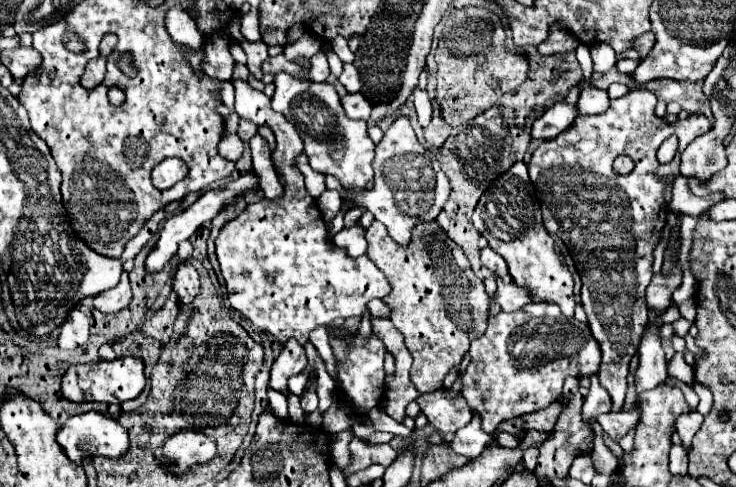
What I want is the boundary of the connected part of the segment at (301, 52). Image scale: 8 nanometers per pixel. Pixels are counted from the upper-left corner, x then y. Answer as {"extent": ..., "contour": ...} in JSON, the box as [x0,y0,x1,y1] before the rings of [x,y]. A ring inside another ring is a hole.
{"extent":[284,31,322,59],"contour":[[[306,31],[296,43],[292,43],[292,45],[286,45],[286,49],[284,49],[284,55],[288,57],[288,59],[298,59],[298,57],[312,57],[318,49],[320,49],[320,45],[322,45],[322,41],[320,41],[320,37],[318,35],[312,35],[310,31]]]}

